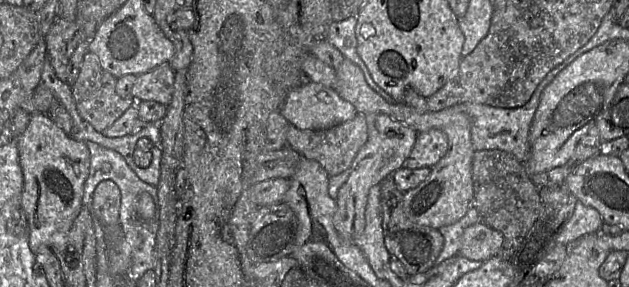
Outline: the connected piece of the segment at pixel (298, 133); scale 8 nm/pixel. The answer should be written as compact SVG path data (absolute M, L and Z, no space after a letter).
M357 114L350 120L321 130L302 130L290 124L287 132L288 146L301 156L319 162L330 177L350 168L356 154L367 139L367 122L362 114Z

